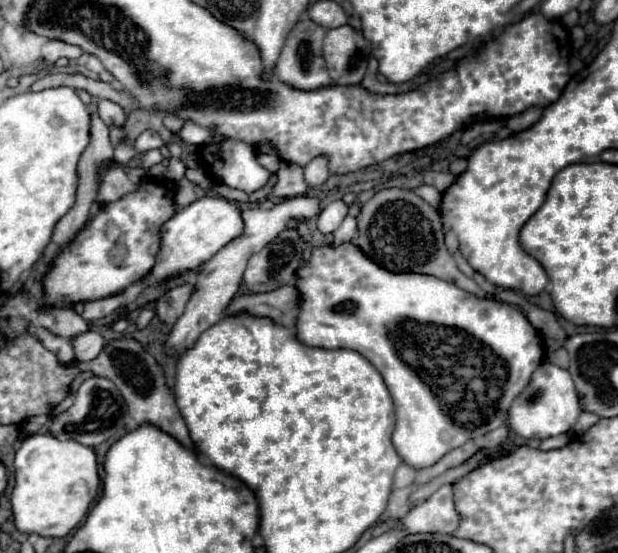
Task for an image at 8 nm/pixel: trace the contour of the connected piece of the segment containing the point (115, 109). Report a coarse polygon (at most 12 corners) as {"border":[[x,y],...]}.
{"border":[[98,101],[98,115],[108,127],[122,127],[126,113],[118,103]]}

